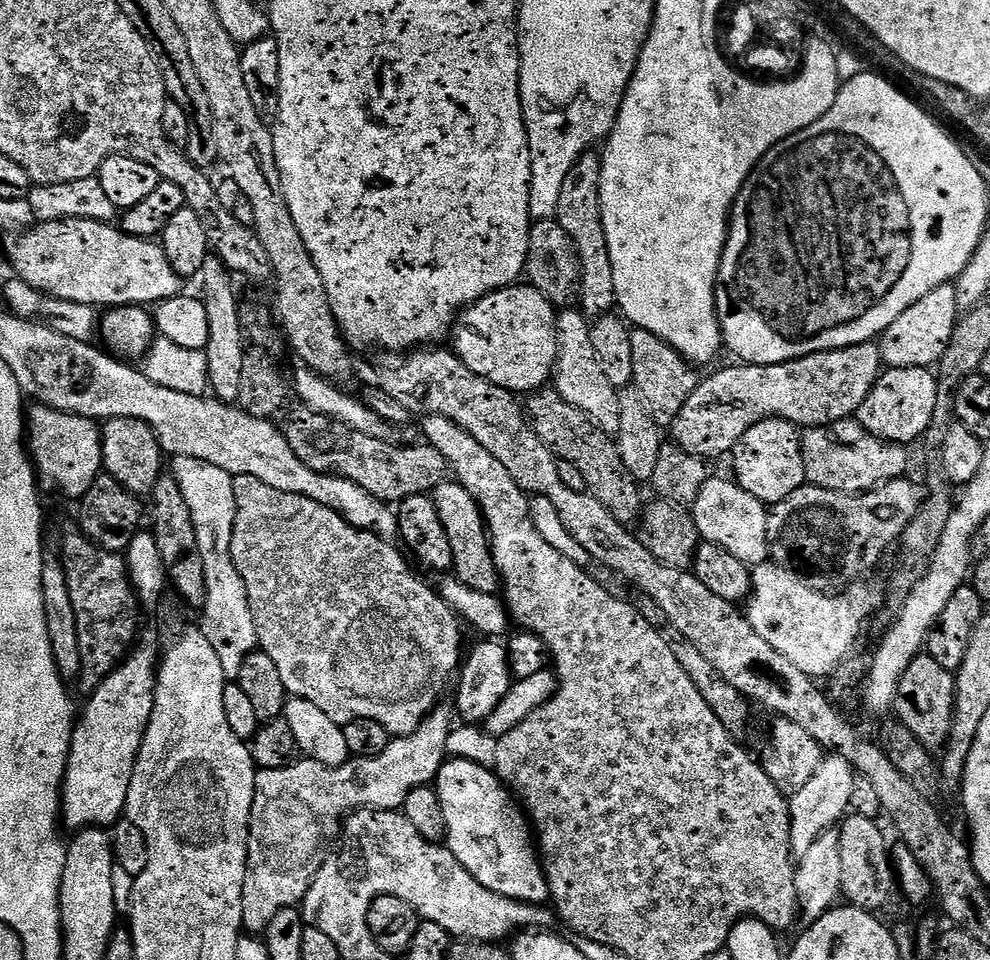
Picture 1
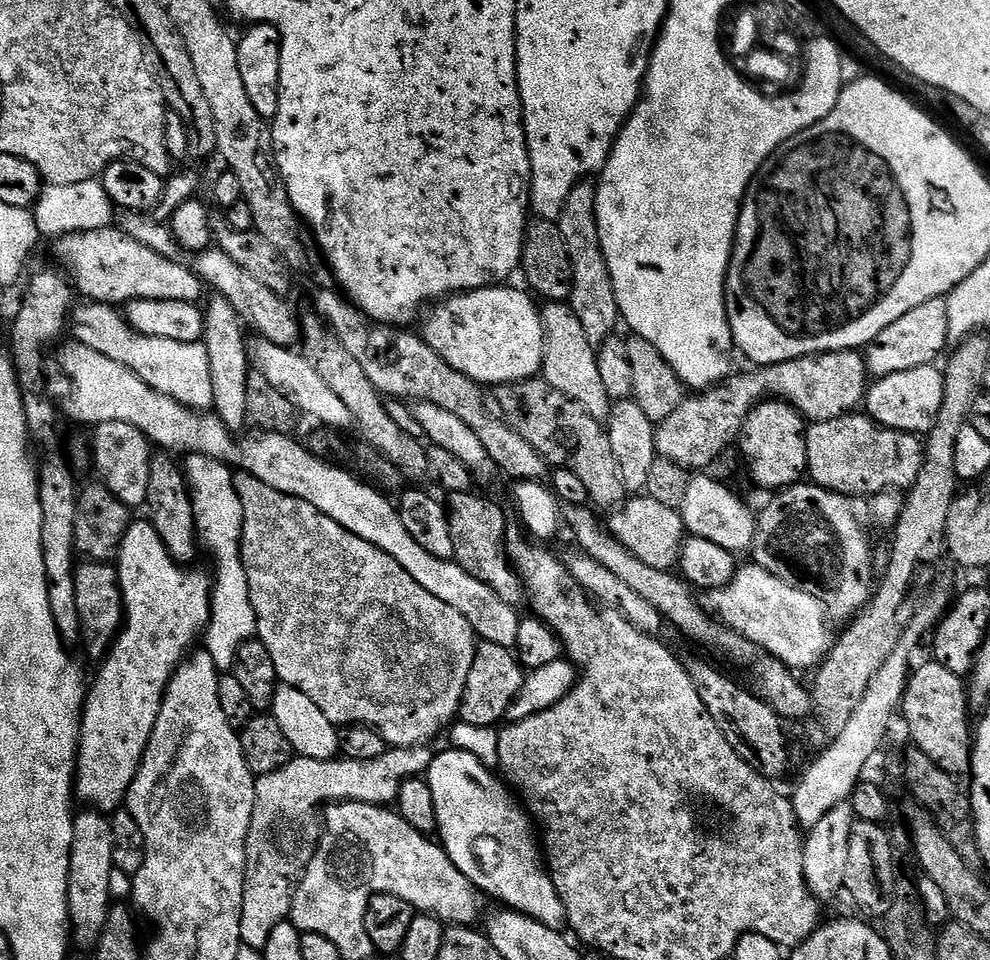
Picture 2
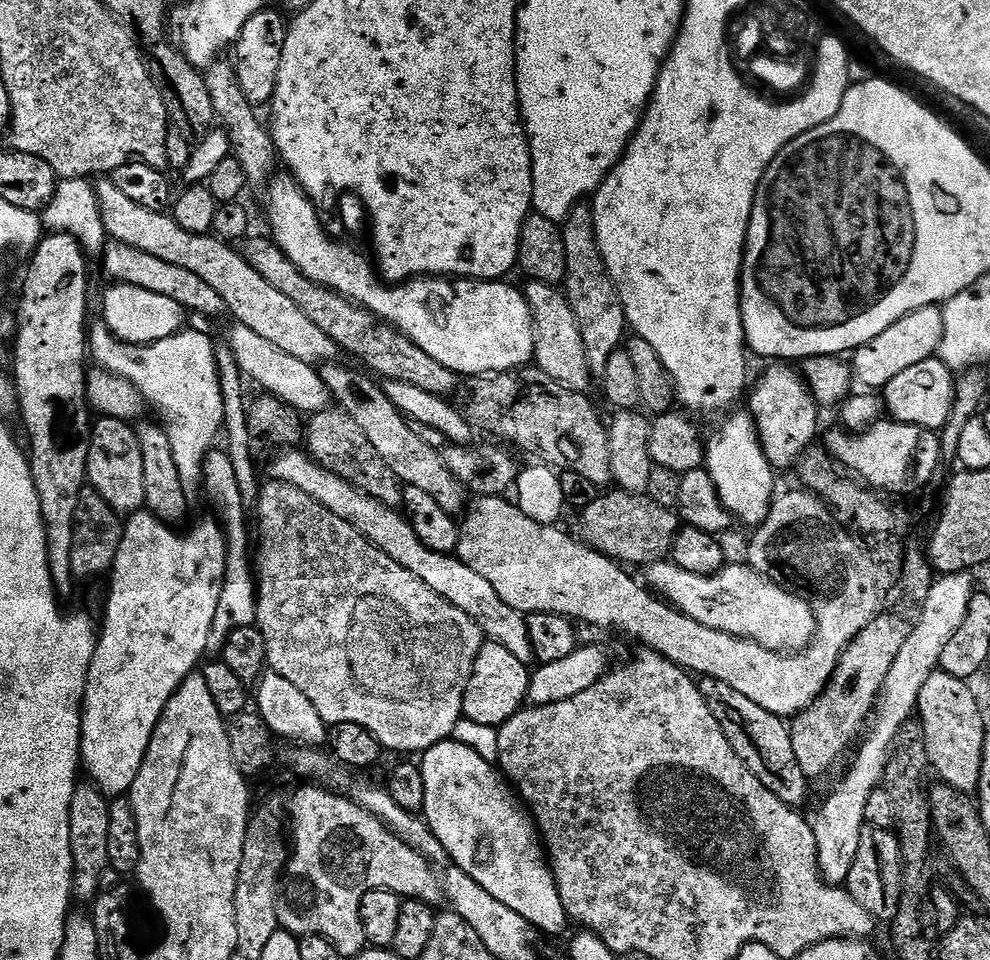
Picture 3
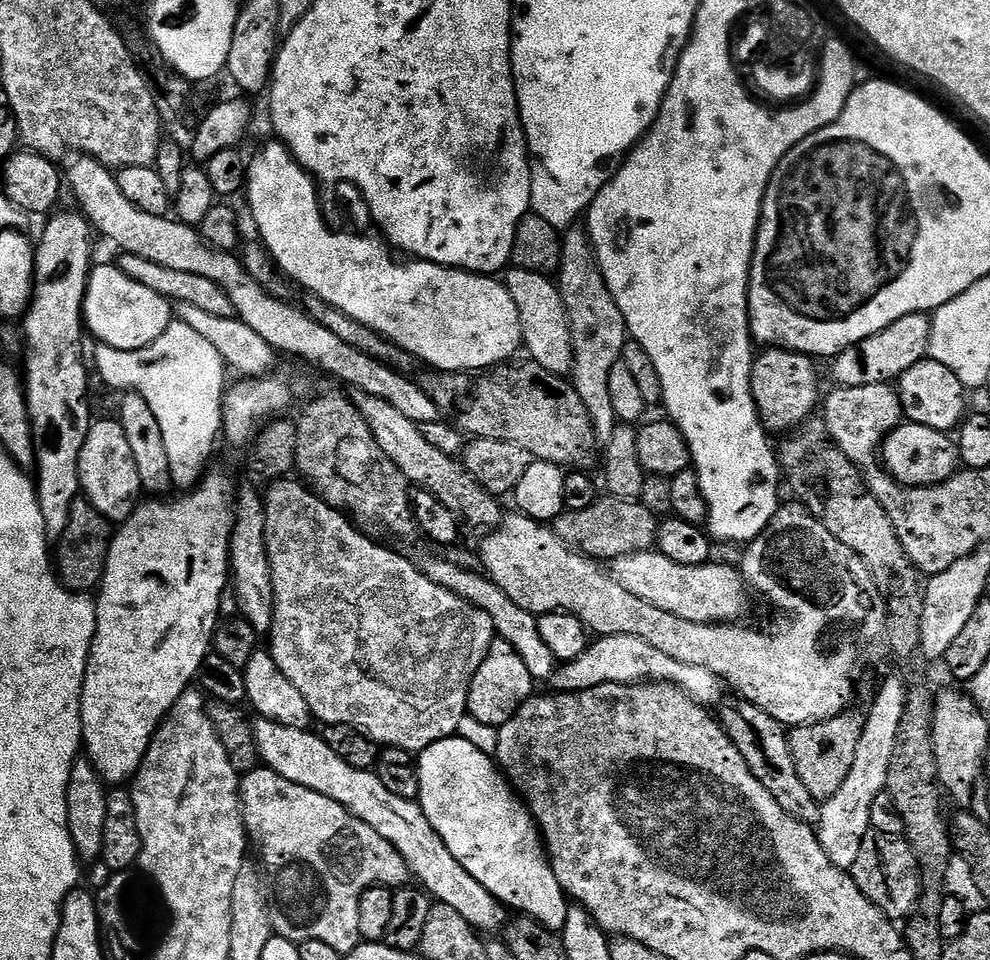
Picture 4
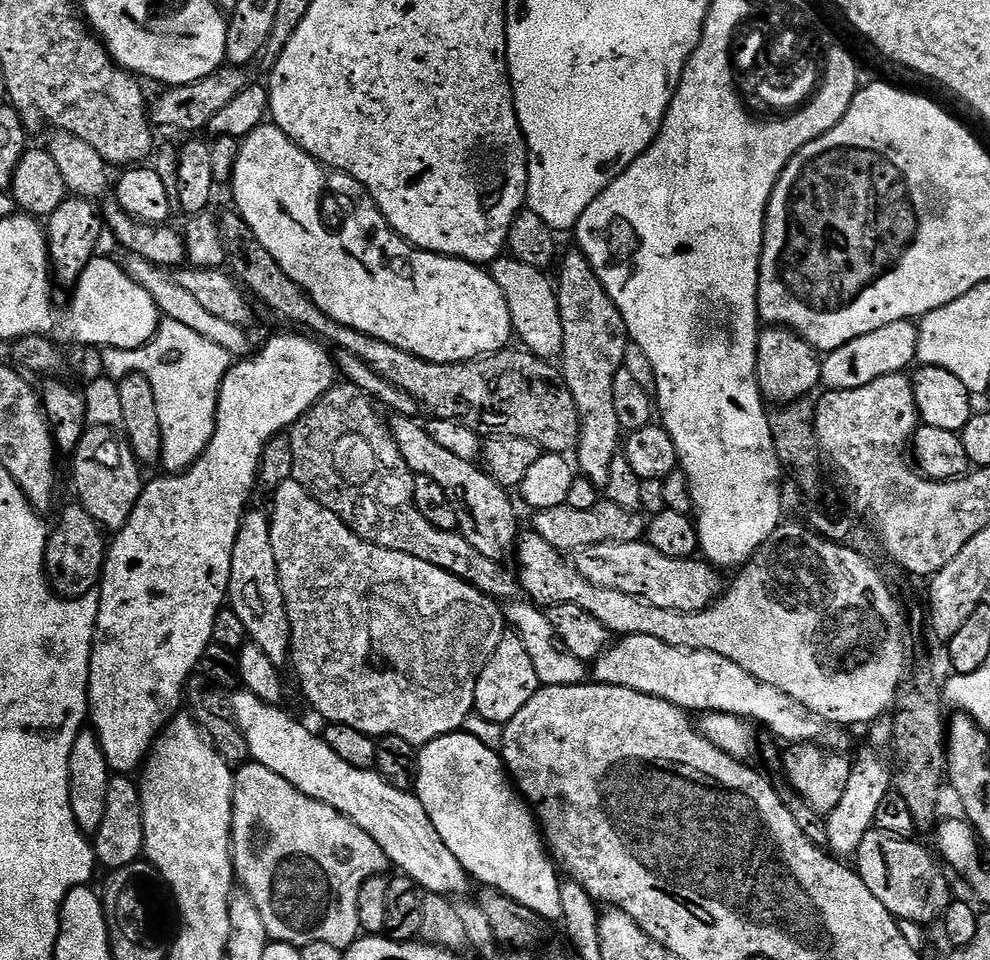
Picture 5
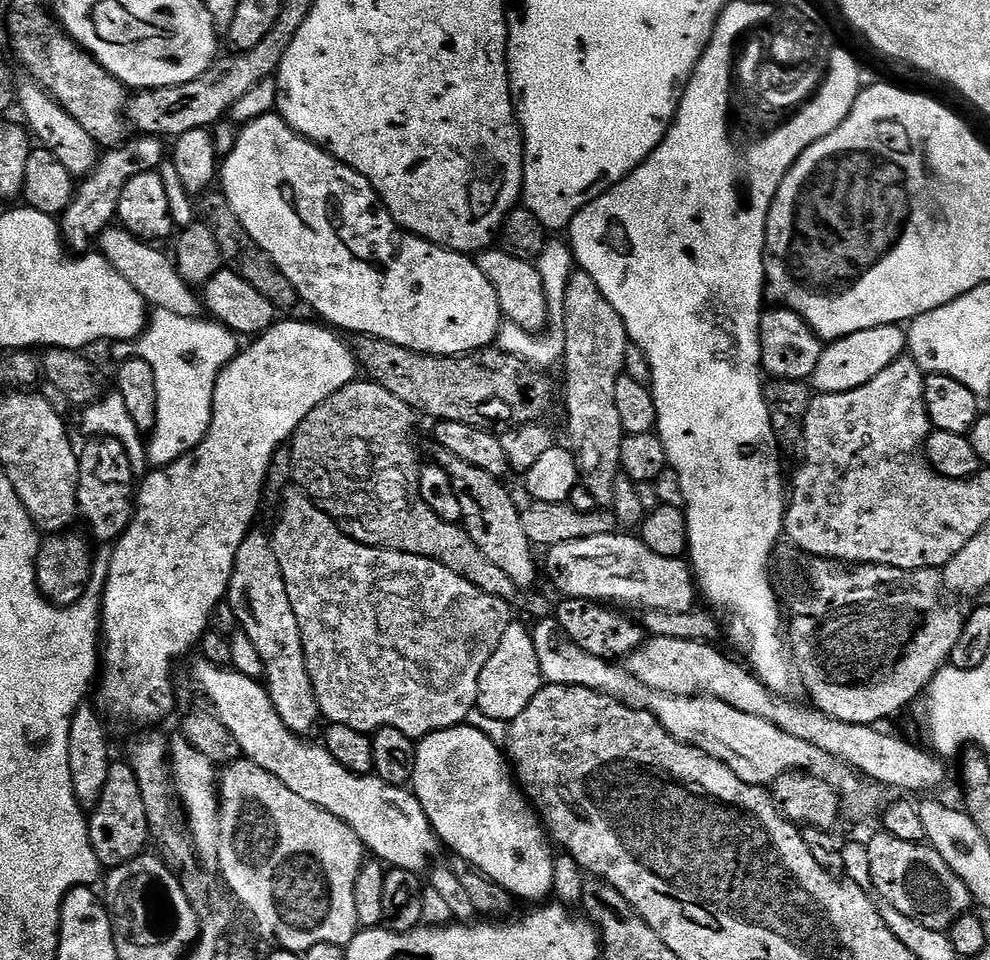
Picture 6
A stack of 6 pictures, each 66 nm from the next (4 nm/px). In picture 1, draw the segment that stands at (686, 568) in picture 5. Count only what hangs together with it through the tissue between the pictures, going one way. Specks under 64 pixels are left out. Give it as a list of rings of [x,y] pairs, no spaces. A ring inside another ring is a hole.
[[[765,562],[752,568],[752,595],[746,601],[746,615],[750,626],[754,626],[778,654],[790,658],[802,674],[821,678],[832,671],[833,675],[851,657],[848,655],[859,642],[864,627],[883,604],[886,604],[885,589],[881,585],[879,588],[872,578],[861,578],[839,594],[829,594],[811,588],[791,568]]]

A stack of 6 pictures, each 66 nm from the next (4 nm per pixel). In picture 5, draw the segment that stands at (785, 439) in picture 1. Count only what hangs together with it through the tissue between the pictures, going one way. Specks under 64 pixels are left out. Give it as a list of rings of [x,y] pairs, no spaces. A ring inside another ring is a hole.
[[[768,326],[756,340],[756,381],[760,395],[773,405],[793,404],[796,400],[811,397],[812,391],[821,387],[821,353],[812,348],[797,332],[789,328]]]

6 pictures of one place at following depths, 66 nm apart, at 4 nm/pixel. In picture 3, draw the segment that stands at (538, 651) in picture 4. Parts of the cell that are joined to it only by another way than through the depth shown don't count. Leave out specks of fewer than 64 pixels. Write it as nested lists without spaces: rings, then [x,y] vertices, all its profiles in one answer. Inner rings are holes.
[[[284,450],[277,456],[280,457],[268,468],[267,475],[271,479],[281,480],[290,486],[298,486],[302,494],[310,494],[310,498],[326,506],[330,514],[338,514],[342,522],[350,522],[350,526],[354,526],[358,534],[362,534],[374,547],[394,558],[398,566],[406,566],[406,570],[410,570],[414,578],[422,578],[422,582],[426,582],[426,586],[430,586],[434,594],[442,594],[446,602],[458,606],[458,610],[466,610],[466,614],[470,614],[470,618],[484,631],[485,637],[506,646],[506,650],[510,650],[510,654],[514,654],[518,662],[531,665],[536,660],[534,650],[530,646],[525,613],[514,610],[514,606],[506,606],[506,602],[502,602],[494,586],[490,586],[486,578],[470,570],[466,562],[462,562],[454,554],[430,550],[420,541],[418,534],[414,534],[408,521],[395,507],[379,504],[373,496],[366,495],[359,488],[338,478],[330,470],[317,464],[307,451]]]

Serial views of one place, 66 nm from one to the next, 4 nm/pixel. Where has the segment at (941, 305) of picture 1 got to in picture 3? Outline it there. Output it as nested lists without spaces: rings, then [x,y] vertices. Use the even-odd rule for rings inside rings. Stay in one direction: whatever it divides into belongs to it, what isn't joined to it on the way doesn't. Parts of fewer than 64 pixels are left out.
[[[939,307],[923,308],[906,314],[894,326],[886,326],[878,338],[870,338],[861,348],[855,349],[850,356],[850,367],[855,383],[864,390],[882,390],[890,378],[902,374],[909,366],[933,359],[940,351],[942,342],[943,311]]]

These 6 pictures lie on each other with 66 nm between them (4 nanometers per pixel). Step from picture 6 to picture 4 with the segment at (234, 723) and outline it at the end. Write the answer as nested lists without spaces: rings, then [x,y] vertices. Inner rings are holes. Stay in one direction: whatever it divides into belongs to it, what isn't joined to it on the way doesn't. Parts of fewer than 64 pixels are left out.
[[[257,719],[252,726],[252,733],[258,746],[263,767],[282,774],[282,778],[290,778],[290,782],[298,782],[298,786],[306,786],[306,790],[314,790],[318,794],[326,794],[326,798],[334,798],[350,814],[362,818],[366,826],[374,826],[398,854],[408,864],[408,871],[413,877],[416,876],[425,892],[432,897],[433,901],[454,906],[470,926],[484,934],[496,934],[505,927],[506,909],[500,901],[495,900],[446,850],[446,842],[438,838],[438,830],[430,826],[426,814],[420,809],[416,800],[398,798],[398,794],[390,794],[386,786],[376,777],[375,771],[358,770],[350,766],[350,762],[342,762],[330,746],[326,746],[323,735],[312,733],[308,728],[295,728],[294,726],[282,726],[273,720]]]

